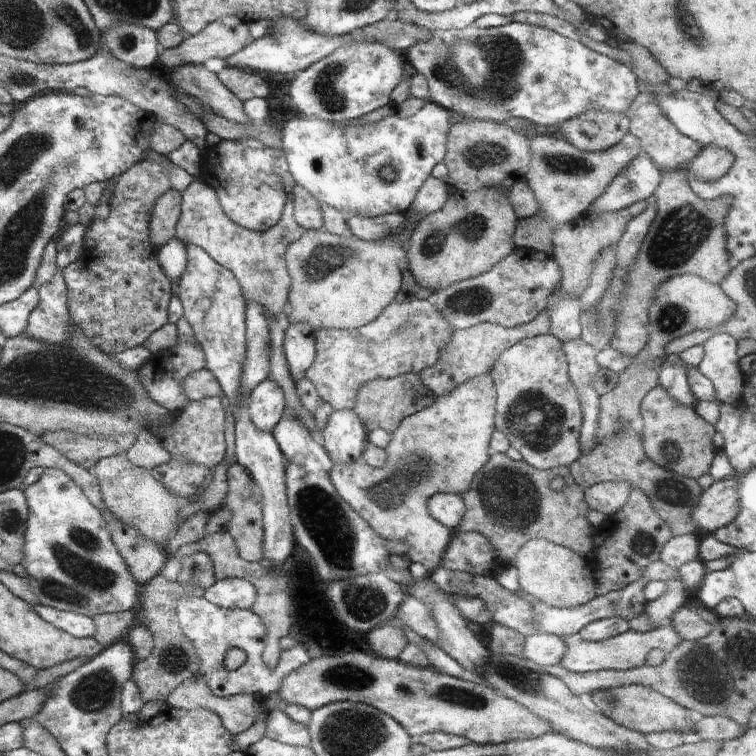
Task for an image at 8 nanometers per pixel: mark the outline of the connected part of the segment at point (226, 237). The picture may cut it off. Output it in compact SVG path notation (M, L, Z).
M193 180L188 188L181 192L181 215L177 222L176 238L184 244L194 244L205 249L217 262L230 269L240 283L246 299L262 303L271 334L271 369L268 379L277 382L285 394L285 406L310 432L321 441L320 430L316 426L313 414L301 403L295 389L291 369L285 357L283 342L289 327L287 298L291 287L291 278L285 263L286 249L303 234L302 228L293 217L293 195L290 194L283 208L280 220L264 232L253 231L230 220L223 212L216 191L202 180Z

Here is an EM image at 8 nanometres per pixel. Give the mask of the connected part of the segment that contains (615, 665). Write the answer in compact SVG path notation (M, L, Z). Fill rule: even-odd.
M670 622L646 632L626 631L602 642L584 641L579 636L572 636L564 640L569 644L569 650L560 665L575 673L603 671L606 669L625 671L639 667L646 662L646 656L648 656L650 650L660 648L662 652L669 655L682 641L686 641Z

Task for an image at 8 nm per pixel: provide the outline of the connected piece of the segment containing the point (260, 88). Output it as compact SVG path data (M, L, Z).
M224 65L216 74L220 82L243 102L254 97L268 98L268 82L257 72L244 72L239 68Z

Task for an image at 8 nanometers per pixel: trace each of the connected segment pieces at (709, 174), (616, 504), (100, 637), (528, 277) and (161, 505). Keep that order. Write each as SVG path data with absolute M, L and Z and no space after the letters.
M705 145L688 164L688 169L702 178L715 179L734 164L734 158L724 147Z
M630 481L605 482L588 487L584 494L586 494L586 502L592 510L610 516L626 504L634 488L635 486L631 485Z
M135 610L122 611L119 613L104 613L93 618L96 632L93 636L104 648L108 648L122 636L126 635L135 620Z
M517 247L488 272L448 285L443 289L433 290L432 296L428 300L453 330L467 329L488 322L509 329L532 322L542 311L546 310L549 298L560 282L561 268L554 255Z
M125 455L104 457L95 464L94 470L105 508L118 521L137 528L144 537L163 547L166 545L168 536L175 535L191 516L200 511L214 513L220 508L227 490L226 480L230 465L230 461L220 461L214 466L215 471L208 488L196 500L191 496L177 495L174 491L167 489L162 481L152 476L151 469L137 467Z

